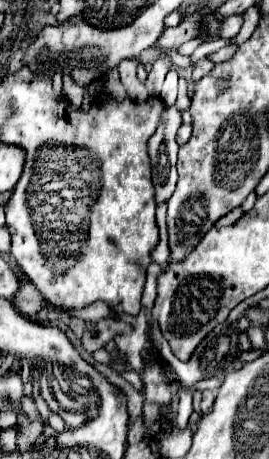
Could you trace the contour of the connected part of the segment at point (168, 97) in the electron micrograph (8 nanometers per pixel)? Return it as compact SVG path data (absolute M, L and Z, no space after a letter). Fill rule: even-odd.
M170 70L166 80L164 80L164 86L162 86L162 100L166 104L174 104L176 102L176 92L178 92L178 72L176 70Z

